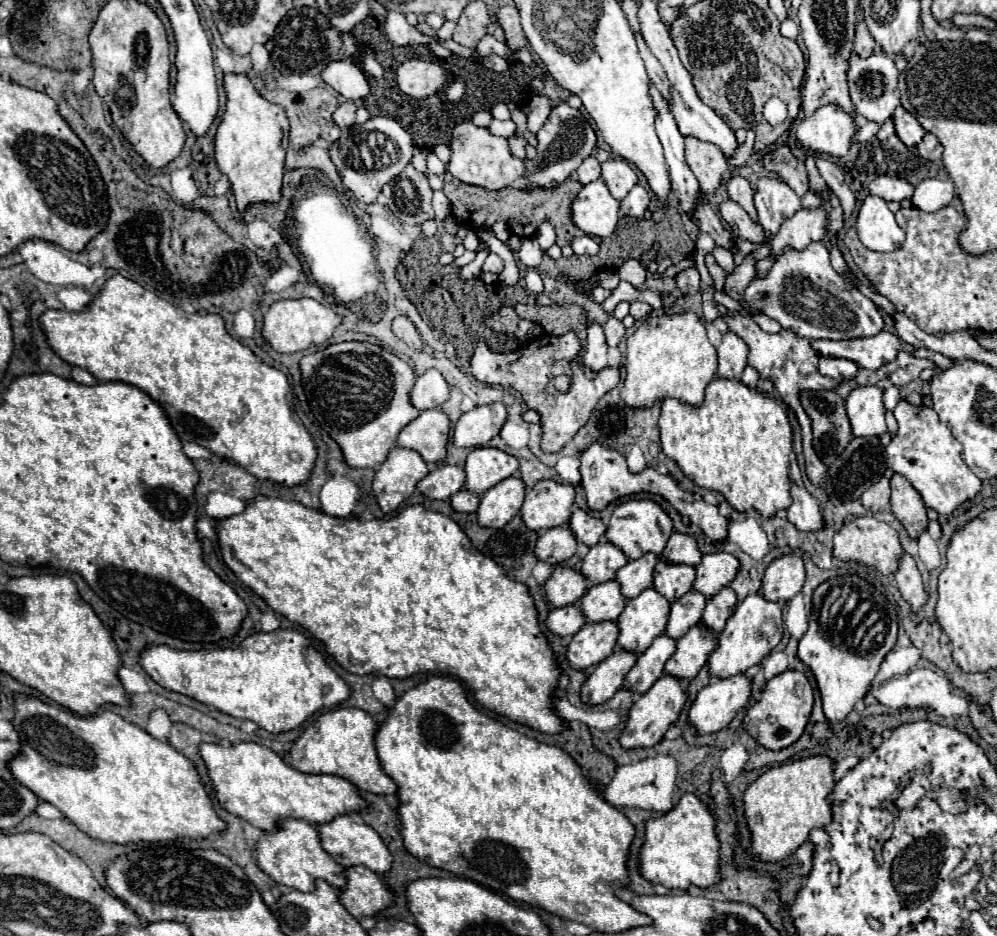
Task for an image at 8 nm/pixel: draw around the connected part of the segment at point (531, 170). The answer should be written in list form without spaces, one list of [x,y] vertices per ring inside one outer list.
[[[560,102],[558,106],[552,108],[548,120],[544,122],[544,126],[536,134],[536,138],[538,138],[538,146],[536,146],[538,154],[532,162],[526,162],[526,176],[530,180],[528,186],[550,188],[550,186],[560,184],[596,148],[596,134],[592,130],[590,122],[586,120],[586,116],[582,116],[580,110],[570,108],[566,102]]]

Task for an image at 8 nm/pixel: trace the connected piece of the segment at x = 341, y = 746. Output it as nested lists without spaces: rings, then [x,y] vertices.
[[[338,708],[326,712],[312,722],[290,748],[290,764],[306,774],[334,774],[364,792],[396,794],[396,782],[382,770],[376,754],[378,722],[360,708]]]

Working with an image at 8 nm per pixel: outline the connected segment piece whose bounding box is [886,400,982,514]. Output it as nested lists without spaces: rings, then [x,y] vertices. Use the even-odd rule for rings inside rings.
[[[900,400],[894,408],[898,432],[886,446],[886,464],[896,474],[902,474],[922,496],[924,504],[940,514],[952,514],[960,504],[972,500],[980,492],[980,478],[960,458],[962,444],[942,424],[936,412],[928,406],[912,406]]]

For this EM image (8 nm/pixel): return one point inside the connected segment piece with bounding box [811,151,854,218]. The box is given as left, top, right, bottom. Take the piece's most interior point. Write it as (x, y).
(829, 171)

